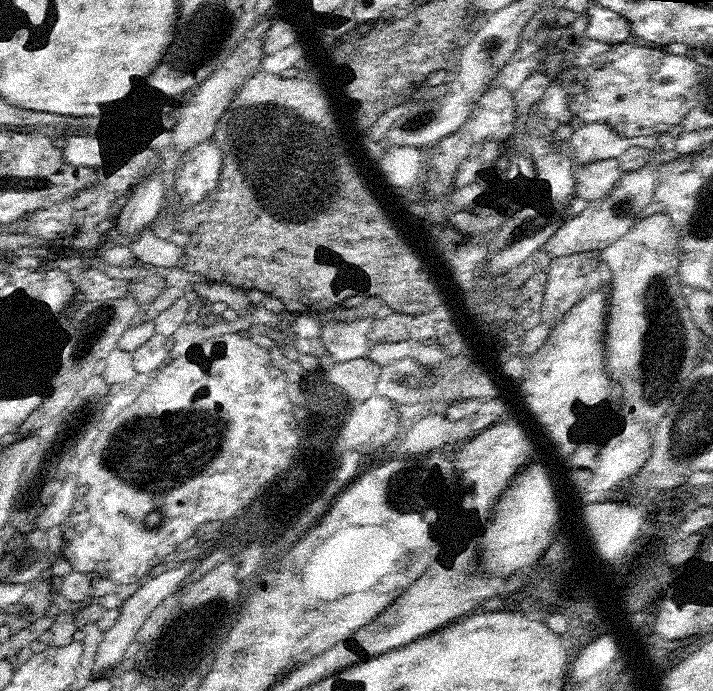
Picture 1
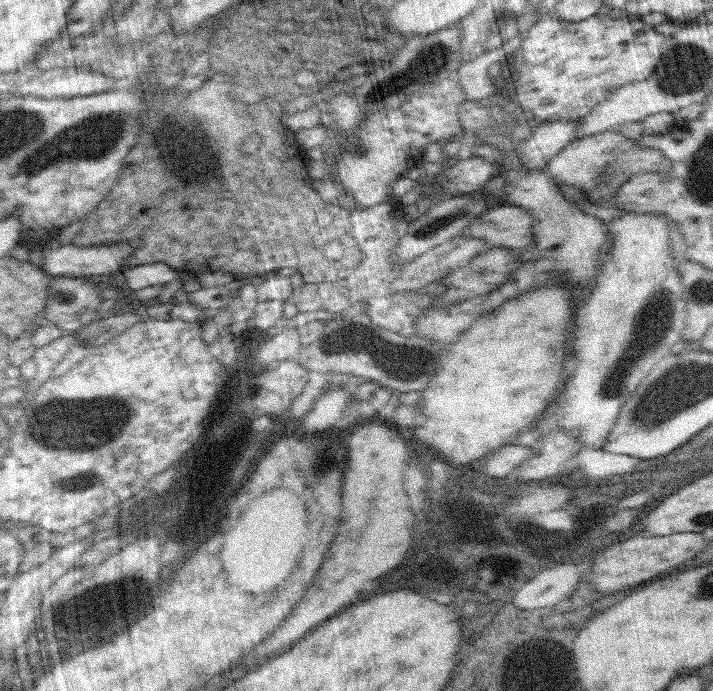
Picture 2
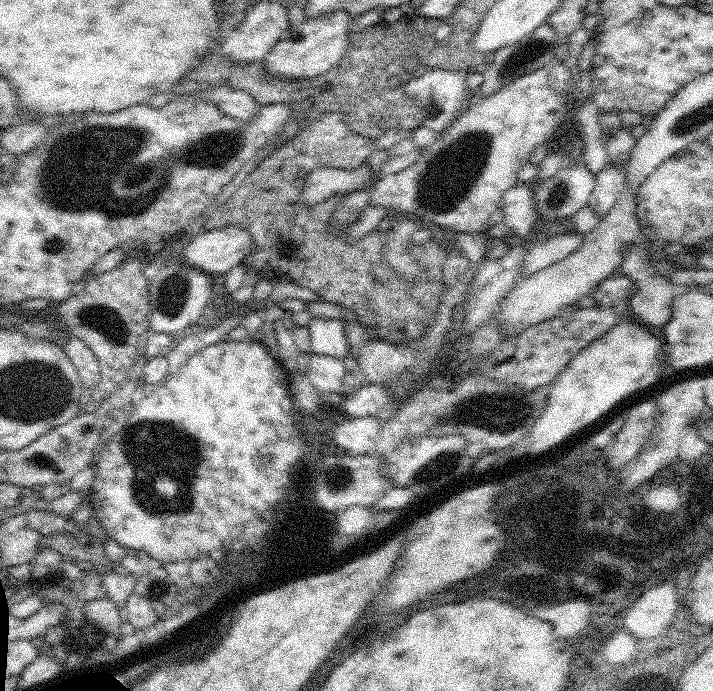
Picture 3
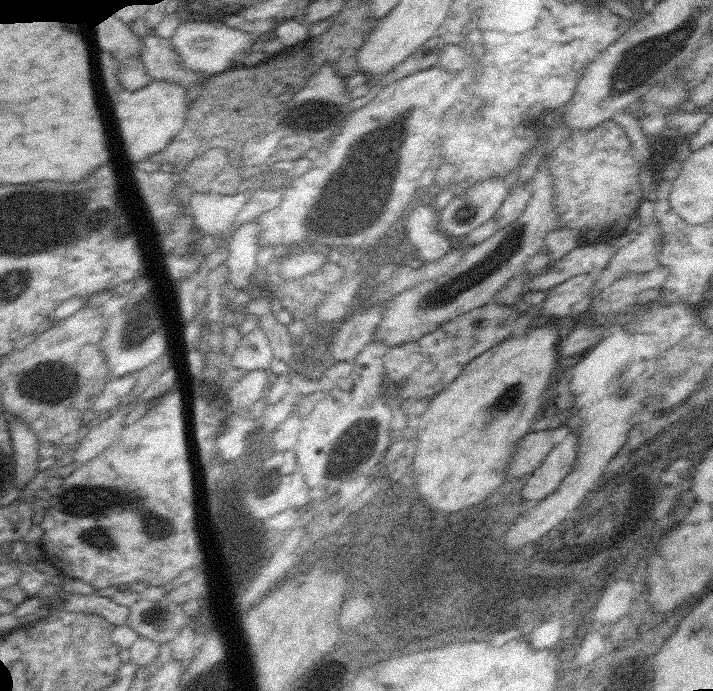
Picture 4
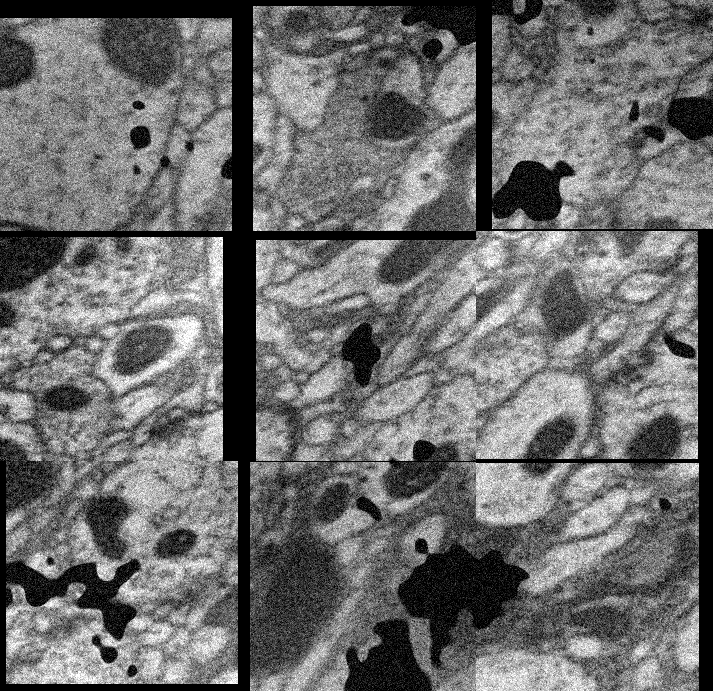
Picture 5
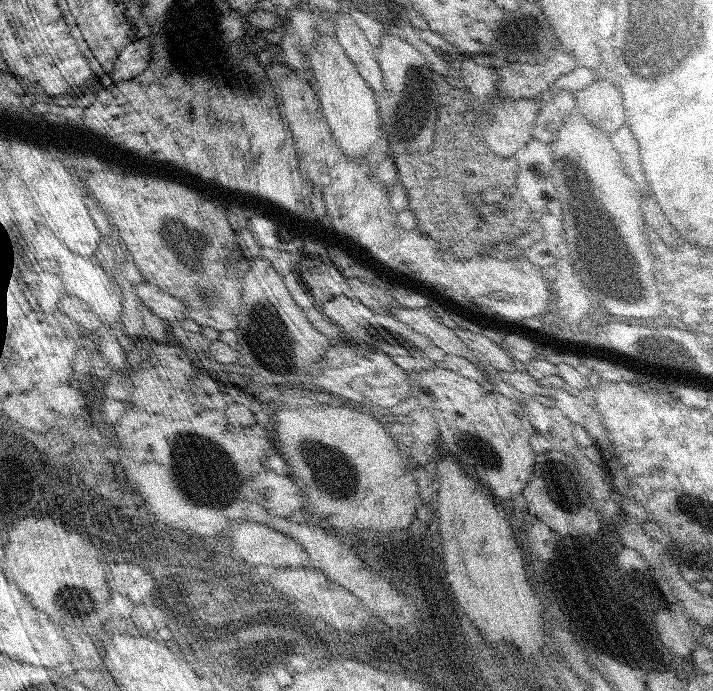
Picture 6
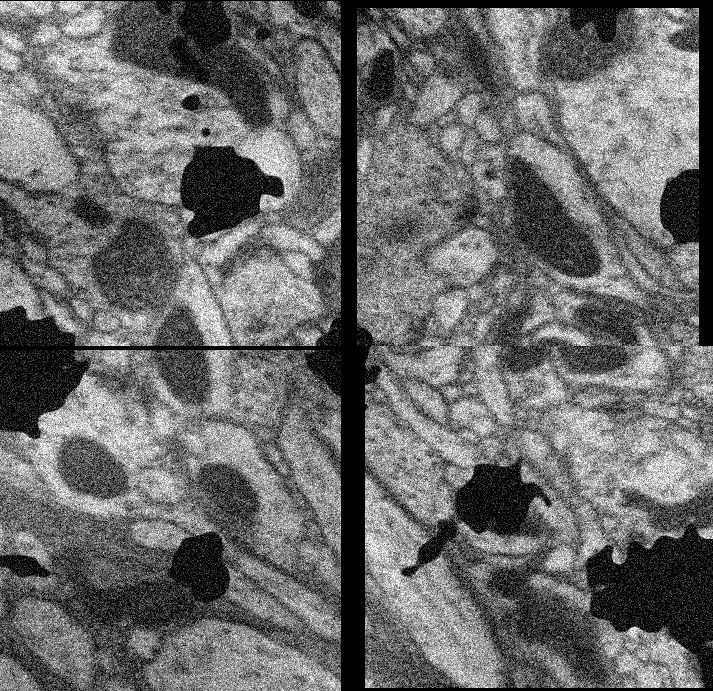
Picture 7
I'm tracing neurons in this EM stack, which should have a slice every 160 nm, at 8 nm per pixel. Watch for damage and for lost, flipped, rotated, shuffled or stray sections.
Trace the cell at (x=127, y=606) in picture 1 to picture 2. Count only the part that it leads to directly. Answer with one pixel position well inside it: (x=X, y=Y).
(x=16, y=618)

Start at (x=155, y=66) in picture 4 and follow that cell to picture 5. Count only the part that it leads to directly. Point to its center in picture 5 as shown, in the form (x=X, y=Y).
(x=300, y=85)

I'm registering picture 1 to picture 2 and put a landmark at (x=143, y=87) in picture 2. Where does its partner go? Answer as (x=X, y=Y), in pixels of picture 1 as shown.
(x=253, y=117)

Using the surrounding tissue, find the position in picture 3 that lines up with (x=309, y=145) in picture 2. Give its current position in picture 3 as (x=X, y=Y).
(x=407, y=164)

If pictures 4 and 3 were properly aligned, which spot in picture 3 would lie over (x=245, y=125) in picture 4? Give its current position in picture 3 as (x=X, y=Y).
(x=372, y=93)

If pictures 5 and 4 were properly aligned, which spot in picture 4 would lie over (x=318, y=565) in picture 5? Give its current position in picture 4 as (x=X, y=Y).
(x=236, y=549)

